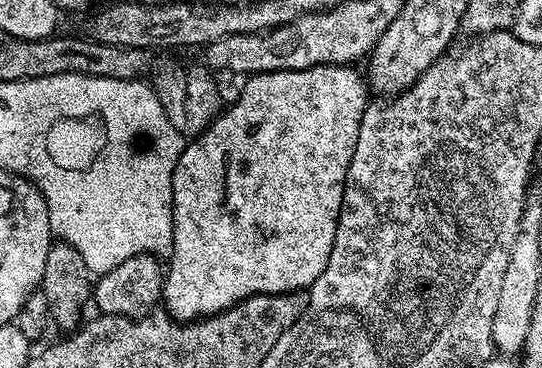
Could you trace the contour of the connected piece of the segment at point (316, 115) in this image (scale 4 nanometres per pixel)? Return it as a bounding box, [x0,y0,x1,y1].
[162,65,368,322]

